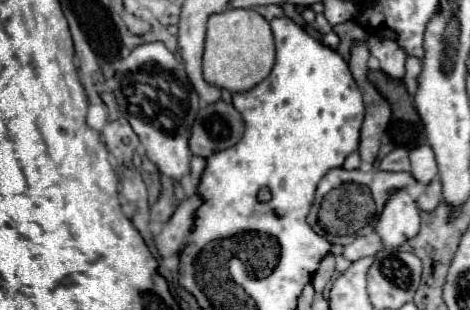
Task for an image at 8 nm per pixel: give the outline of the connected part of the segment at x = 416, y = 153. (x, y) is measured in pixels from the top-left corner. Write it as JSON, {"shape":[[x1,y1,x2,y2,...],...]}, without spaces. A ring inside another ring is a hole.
{"shape":[[420,143,418,147,410,149,410,163,412,163,412,175,424,185,430,183,438,173,434,151,428,143]]}

